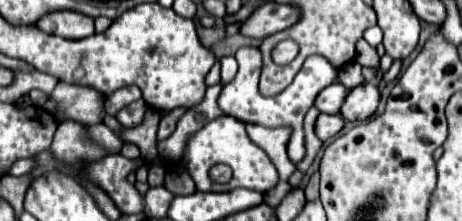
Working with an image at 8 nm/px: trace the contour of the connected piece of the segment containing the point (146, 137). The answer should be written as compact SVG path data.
M149 108L147 114L145 114L143 124L137 126L137 128L125 128L125 126L121 126L115 116L105 116L103 124L109 126L113 132L117 132L123 142L137 144L141 148L141 156L145 160L151 160L157 154L157 140L155 140L155 136L157 136L159 118L161 118L161 114Z

